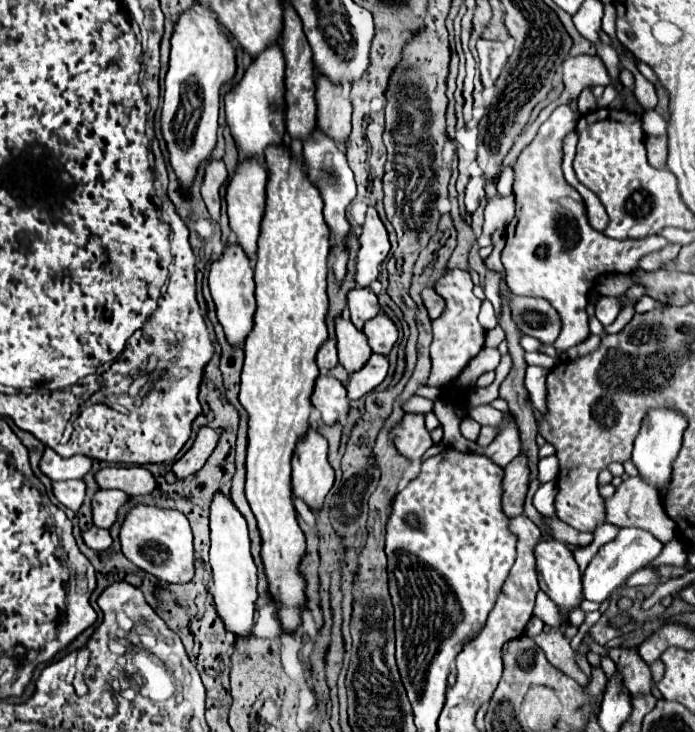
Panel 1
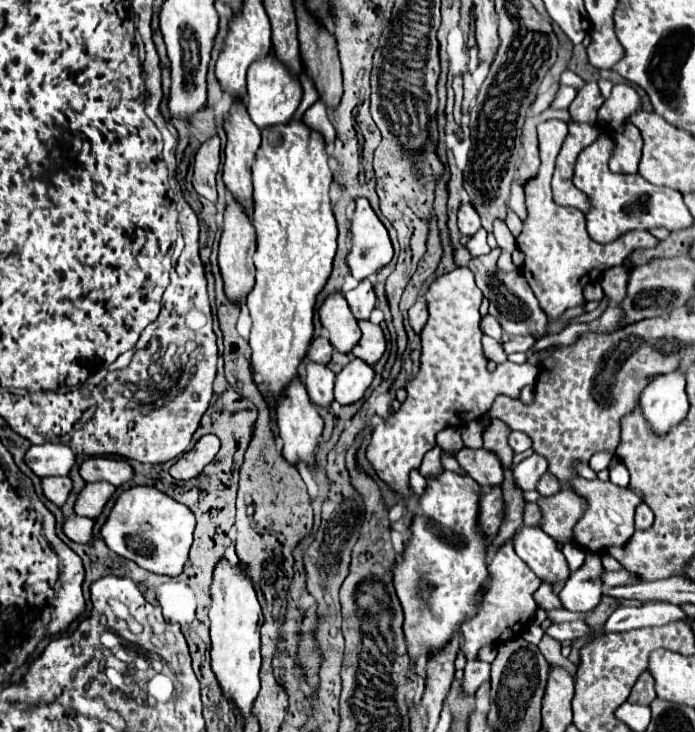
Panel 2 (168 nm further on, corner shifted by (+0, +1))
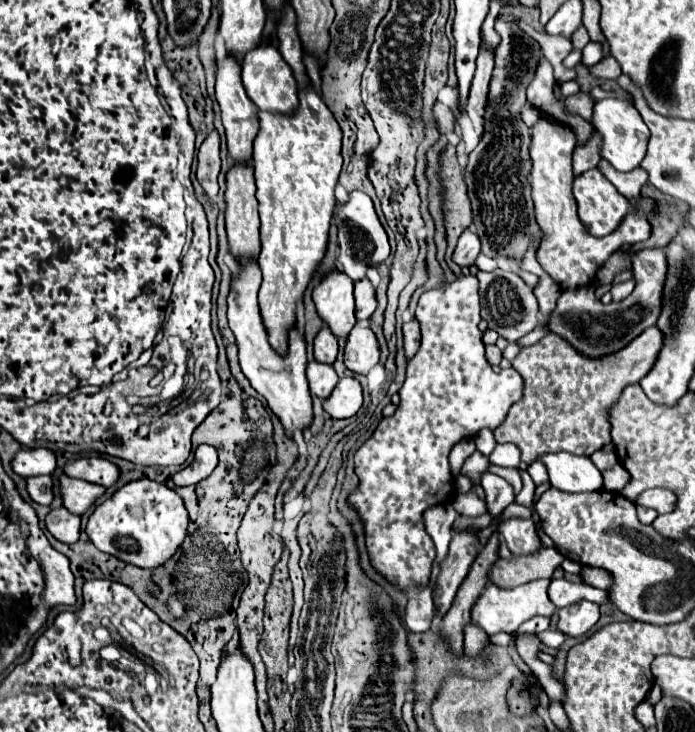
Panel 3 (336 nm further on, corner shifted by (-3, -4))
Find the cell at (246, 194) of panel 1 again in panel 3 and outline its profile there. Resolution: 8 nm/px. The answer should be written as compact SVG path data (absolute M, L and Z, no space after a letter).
M225 56L221 62L217 62L217 86L215 86L215 98L221 108L221 118L227 134L227 150L233 160L233 164L249 164L251 152L253 152L253 140L259 132L259 118L257 108L251 104L249 96L245 94L243 82L241 82L241 66L237 60Z

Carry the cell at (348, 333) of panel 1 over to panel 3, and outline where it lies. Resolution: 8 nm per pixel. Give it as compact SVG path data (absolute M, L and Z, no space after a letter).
M339 270L327 274L313 290L313 302L329 330L337 338L347 338L355 326L353 280Z

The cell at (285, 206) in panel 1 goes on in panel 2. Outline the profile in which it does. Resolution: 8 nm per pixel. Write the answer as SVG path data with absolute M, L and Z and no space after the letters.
M288 121L286 125L272 125L262 129L262 143L256 151L252 165L252 183L254 183L254 213L252 223L258 233L258 249L254 253L256 263L256 285L248 293L248 309L252 317L252 365L258 375L262 375L262 387L268 393L268 399L276 403L284 387L298 377L298 365L308 351L312 341L314 325L314 303L316 295L322 291L324 283L332 271L332 259L336 255L336 219L332 213L330 185L332 169L328 165L330 155L326 153L324 137L310 127L304 127L304 121Z

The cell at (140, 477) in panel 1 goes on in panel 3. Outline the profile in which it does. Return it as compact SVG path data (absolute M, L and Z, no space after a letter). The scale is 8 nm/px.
M91 456L91 458L79 458L71 464L65 464L65 474L71 478L79 478L109 488L119 480L121 470L113 462L101 456Z

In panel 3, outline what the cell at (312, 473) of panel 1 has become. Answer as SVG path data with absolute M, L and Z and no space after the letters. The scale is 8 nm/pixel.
M247 260L239 272L237 278L233 278L231 292L227 298L229 310L229 326L237 338L239 346L239 364L243 368L243 374L249 378L251 386L267 400L273 414L281 420L285 434L293 438L295 430L307 430L313 424L313 402L309 394L309 384L305 376L307 368L307 354L305 354L305 340L299 336L297 328L291 330L289 336L289 352L287 356L279 356L269 344L265 336L265 328L259 316L259 304L257 304L257 292L259 292L259 266L253 260Z

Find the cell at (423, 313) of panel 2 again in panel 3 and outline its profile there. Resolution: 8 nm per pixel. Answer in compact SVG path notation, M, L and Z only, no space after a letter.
M411 320L403 324L403 336L405 336L405 354L407 358L413 358L413 354L419 350L421 332L419 332L419 320Z

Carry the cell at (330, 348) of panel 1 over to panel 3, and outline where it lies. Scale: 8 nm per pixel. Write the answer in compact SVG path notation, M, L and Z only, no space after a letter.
M327 326L315 336L315 360L323 364L333 364L337 358L337 338L331 334Z

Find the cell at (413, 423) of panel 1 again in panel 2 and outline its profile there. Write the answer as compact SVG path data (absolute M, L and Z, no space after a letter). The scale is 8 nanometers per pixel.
M456 267L454 271L438 277L432 281L432 285L426 291L426 303L428 303L428 323L424 325L420 333L420 343L422 343L422 353L420 353L420 369L418 373L406 383L406 401L398 409L398 413L392 413L382 425L378 425L372 433L370 445L366 447L366 459L370 461L372 469L376 475L402 499L408 499L414 491L410 487L408 475L412 469L418 469L422 463L422 457L426 451L430 451L436 445L436 433L446 429L446 427L464 427L470 421L482 419L494 399L498 395L508 395L512 399L520 399L520 391L526 385L534 385L538 367L530 363L516 364L506 361L494 371L488 371L488 359L482 351L482 331L480 331L480 305L482 305L482 293L474 283L474 275L468 267Z

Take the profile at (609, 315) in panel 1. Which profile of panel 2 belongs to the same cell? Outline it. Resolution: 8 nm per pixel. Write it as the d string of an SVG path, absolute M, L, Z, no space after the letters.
M624 265L612 267L602 275L602 287L604 293L610 297L612 305L620 305L626 295L626 283L628 283L628 269Z

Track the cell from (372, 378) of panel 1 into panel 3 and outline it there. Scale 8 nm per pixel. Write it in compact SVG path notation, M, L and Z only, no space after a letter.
M341 378L335 386L333 394L327 398L325 412L331 418L349 418L357 414L357 410L363 404L363 388L357 378Z

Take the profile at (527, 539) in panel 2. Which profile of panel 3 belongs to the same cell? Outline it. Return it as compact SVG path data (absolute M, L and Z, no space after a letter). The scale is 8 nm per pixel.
M521 518L505 520L499 524L499 534L505 538L511 554L515 556L529 556L543 550L533 520L521 520Z

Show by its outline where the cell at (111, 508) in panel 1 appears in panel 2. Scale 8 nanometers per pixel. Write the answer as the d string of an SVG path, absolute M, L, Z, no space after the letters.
M96 481L96 483L86 483L82 487L82 491L78 493L78 499L74 503L74 511L76 515L84 515L84 517L98 517L102 507L106 505L106 501L110 499L110 495L116 491L114 485L104 483L104 481Z

